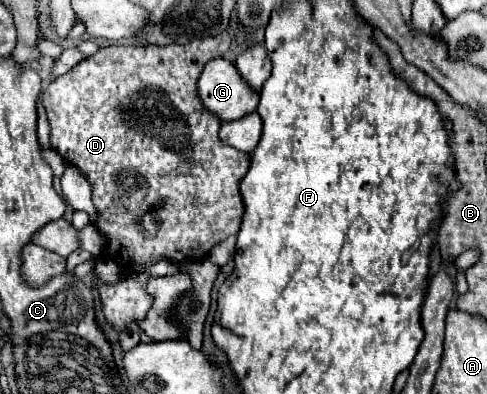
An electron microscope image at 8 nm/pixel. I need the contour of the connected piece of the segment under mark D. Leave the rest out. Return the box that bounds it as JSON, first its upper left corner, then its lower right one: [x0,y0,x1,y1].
[42,32,248,330]

